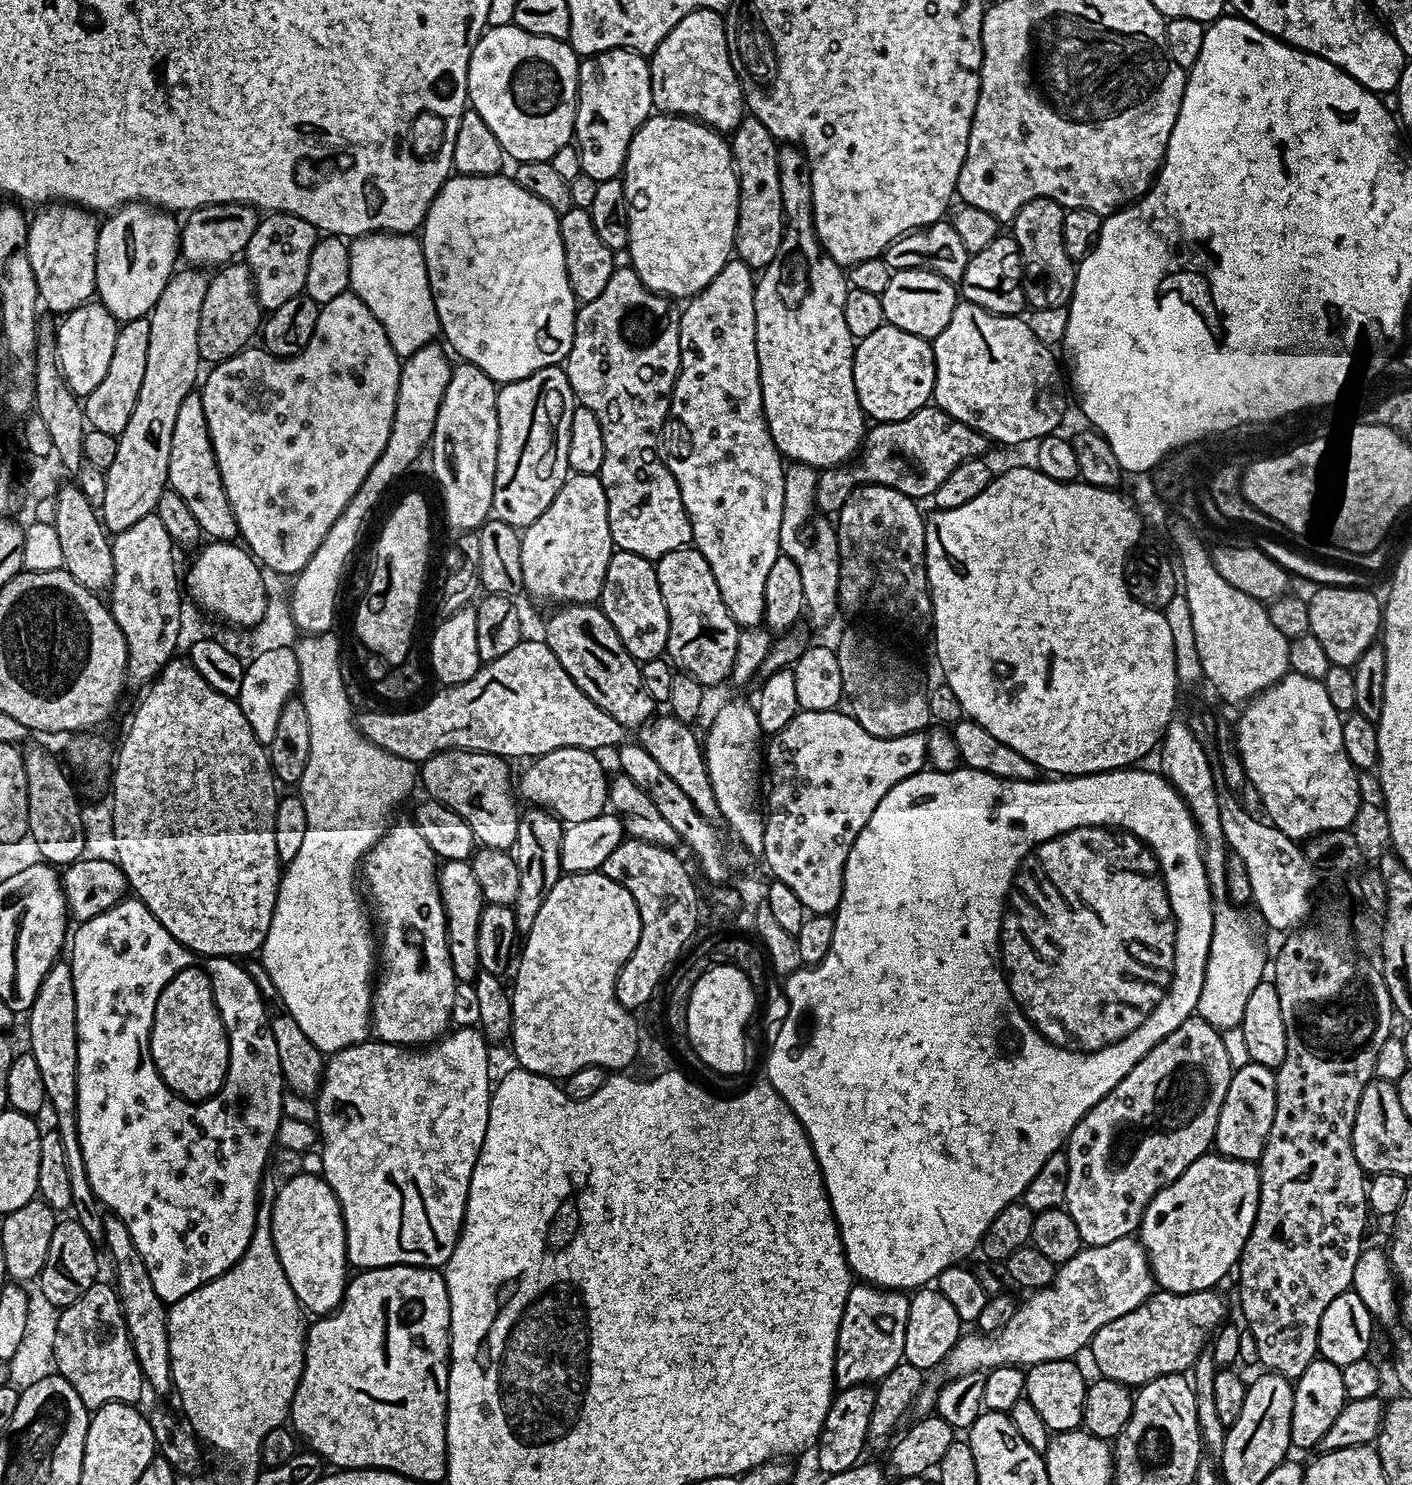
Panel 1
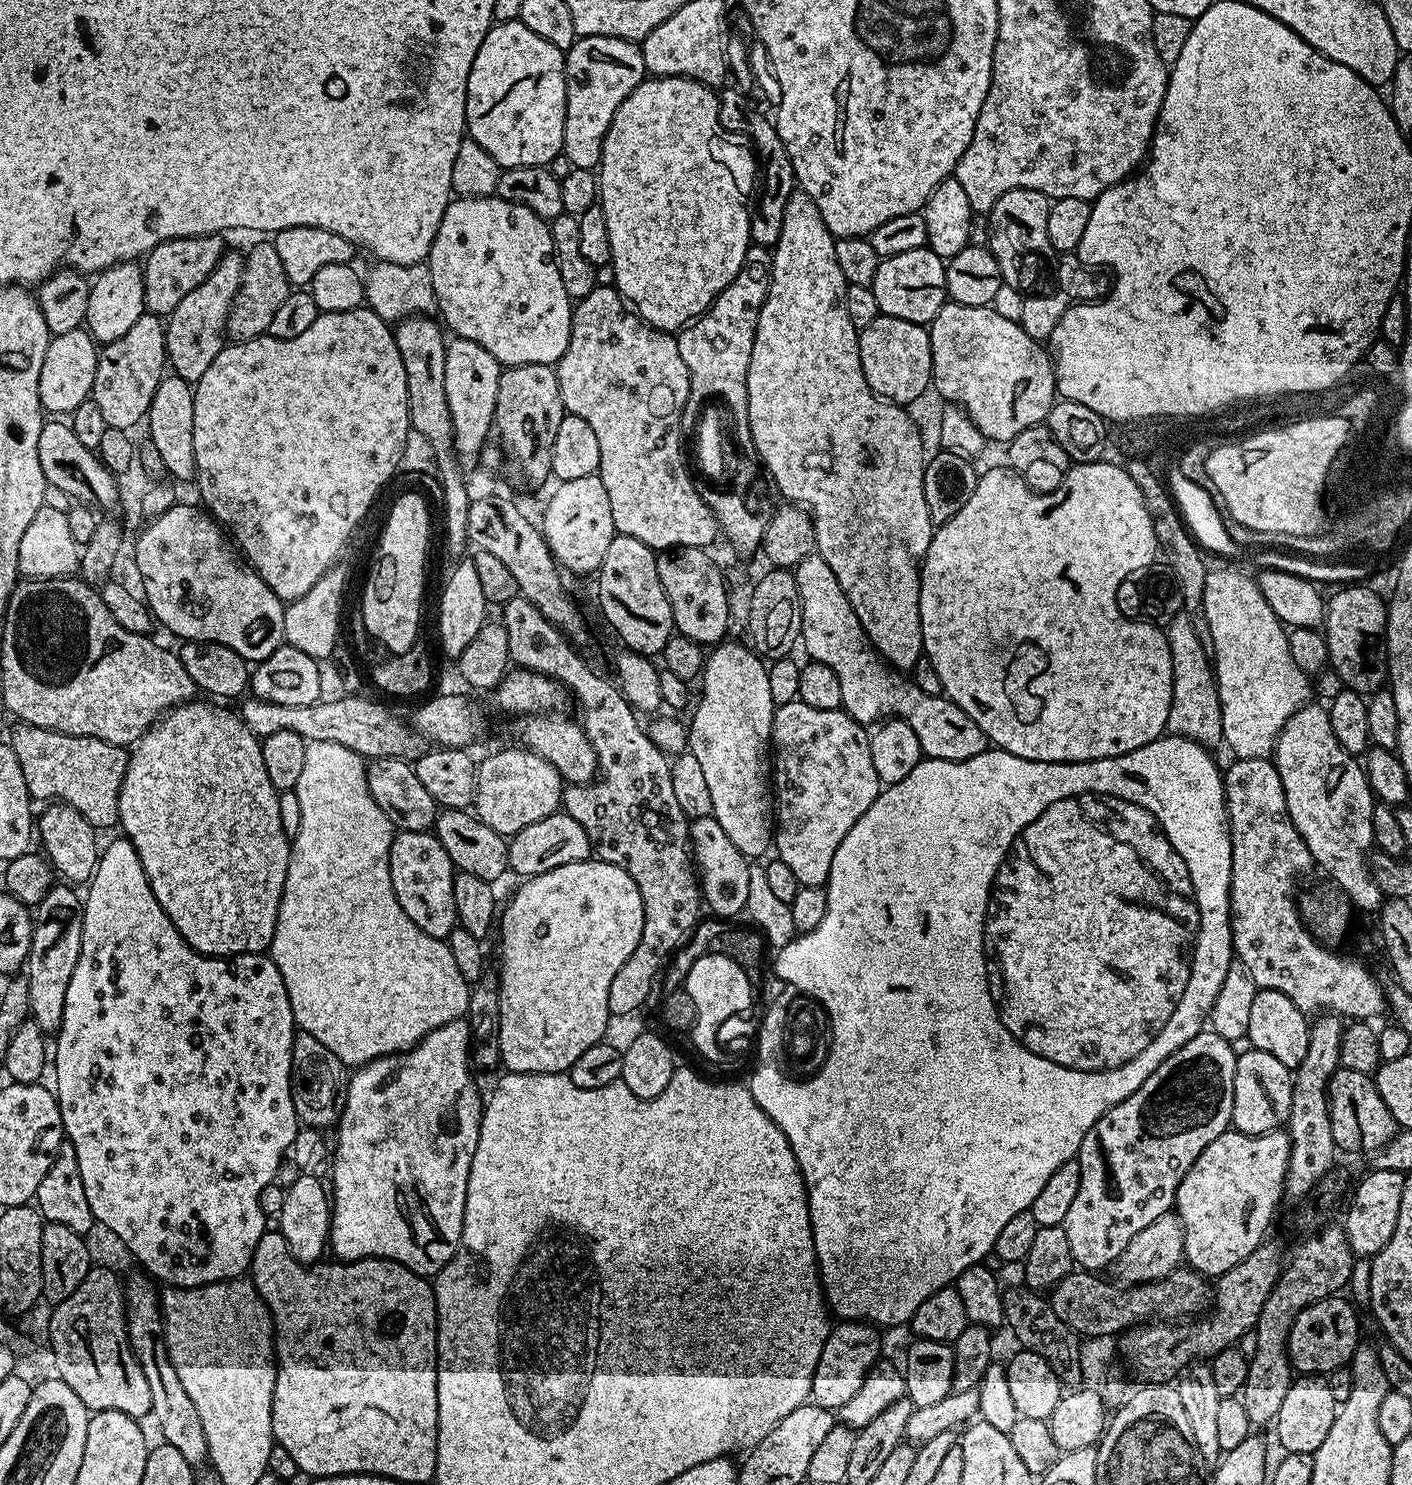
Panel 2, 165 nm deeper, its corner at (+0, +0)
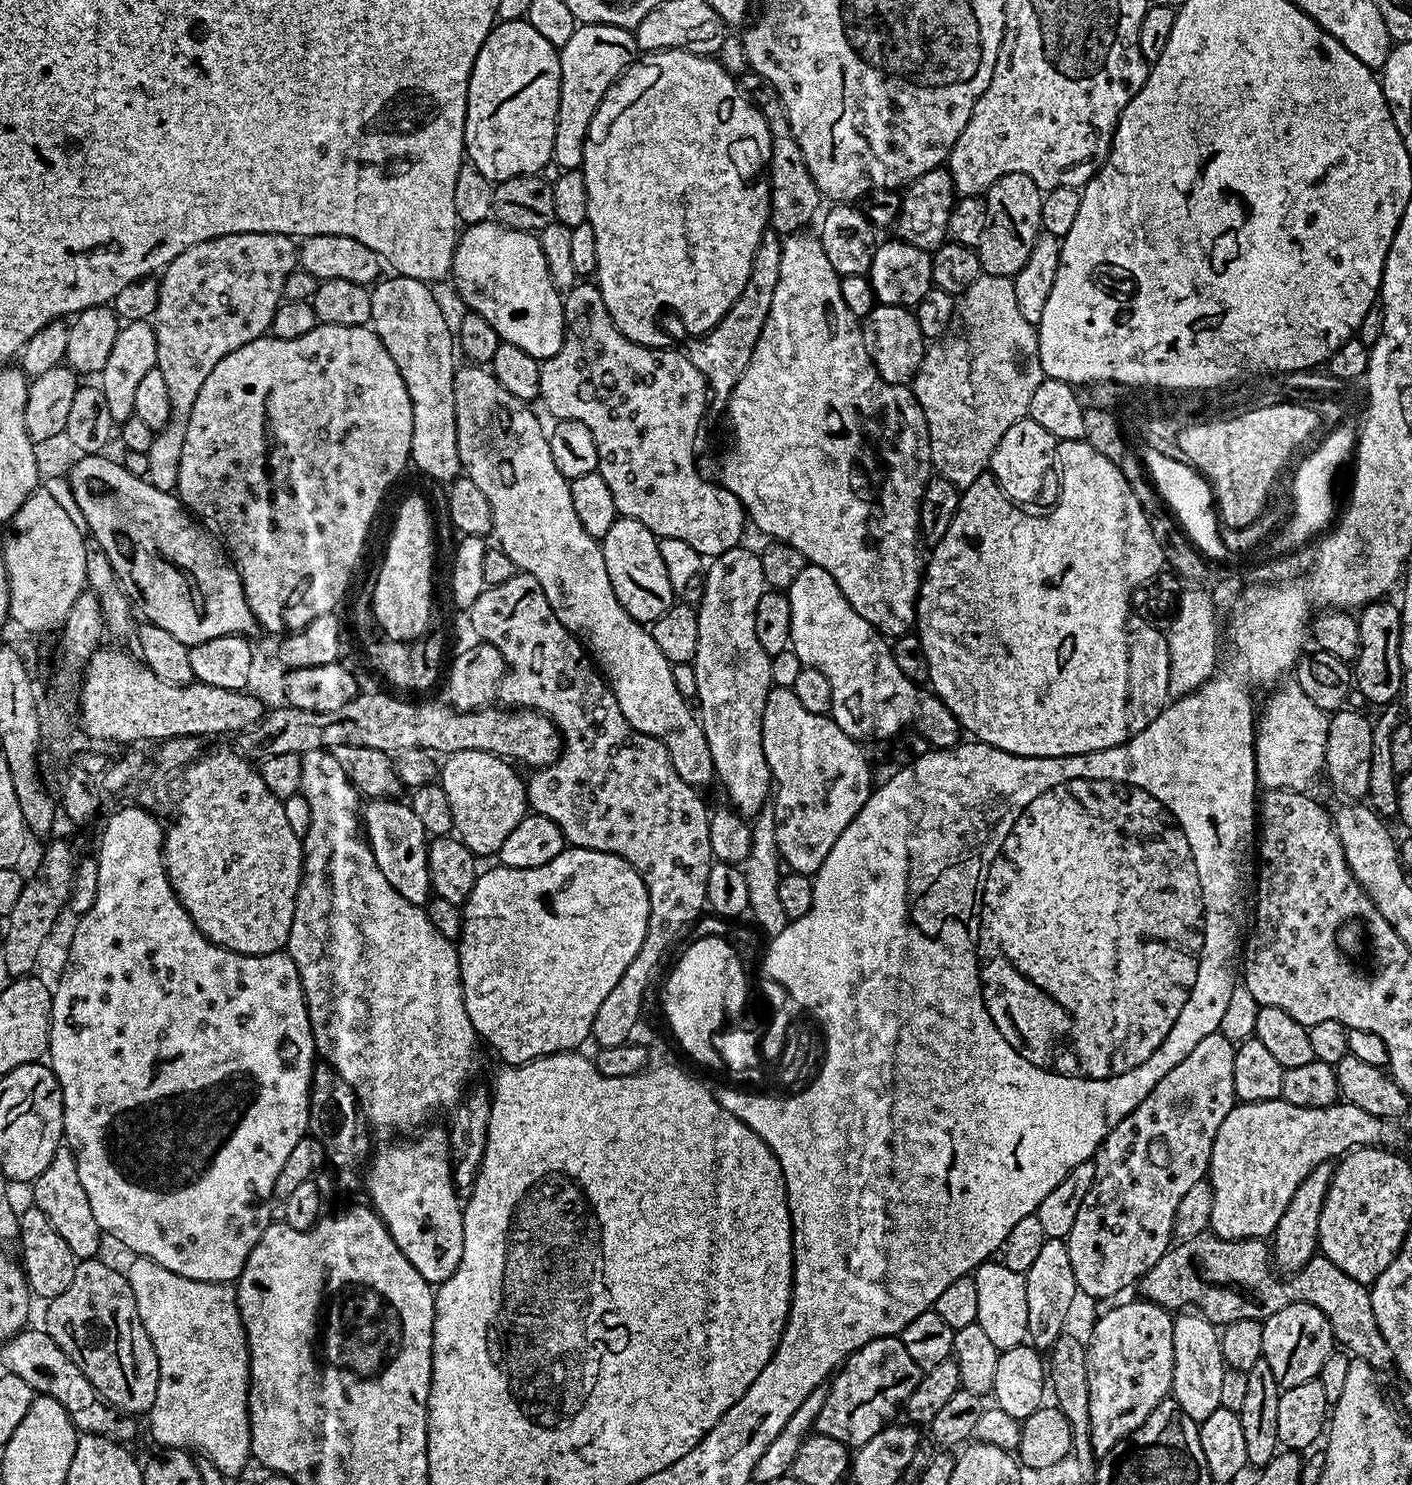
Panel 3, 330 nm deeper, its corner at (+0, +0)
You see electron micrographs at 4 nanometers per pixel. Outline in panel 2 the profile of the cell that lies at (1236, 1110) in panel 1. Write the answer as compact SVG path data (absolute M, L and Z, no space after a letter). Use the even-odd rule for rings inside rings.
M1253 1048L1248 1054L1236 1057L1236 1069L1234 1070L1234 1106L1232 1107L1231 1127L1242 1134L1257 1136L1283 1129L1288 1123L1290 1106L1292 1105L1292 1081L1293 1073L1278 1058L1266 1054L1262 1050Z

